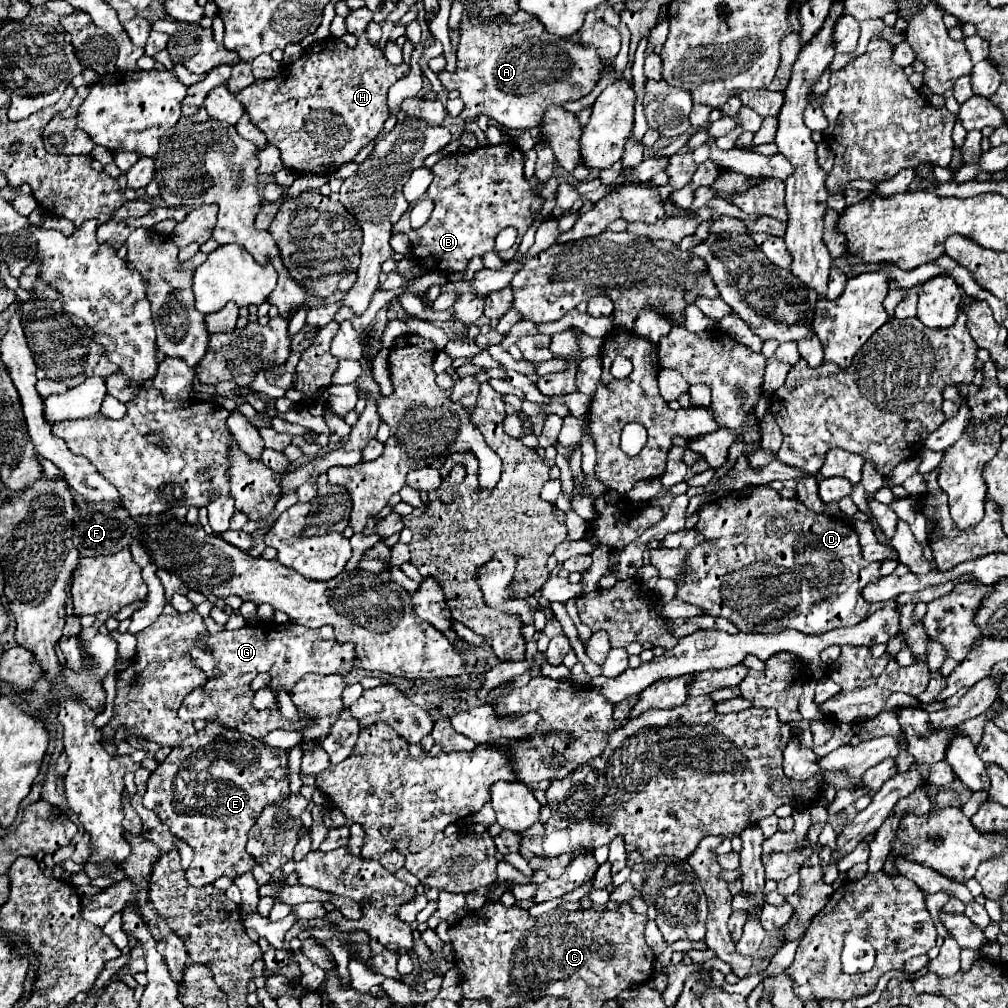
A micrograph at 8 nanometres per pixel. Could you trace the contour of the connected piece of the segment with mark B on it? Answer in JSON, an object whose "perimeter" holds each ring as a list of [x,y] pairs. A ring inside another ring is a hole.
{"perimeter":[[[517,143],[487,145],[463,155],[445,155],[431,167],[433,183],[423,195],[423,199],[431,199],[435,203],[431,217],[423,227],[411,229],[411,204],[395,223],[391,233],[403,233],[409,237],[411,257],[417,267],[441,275],[463,271],[471,257],[495,251],[497,233],[509,225],[517,229],[519,235],[515,243],[519,245],[527,227],[533,223],[535,211],[539,211],[543,205],[543,199],[531,191],[523,175],[523,163],[525,155]]]}

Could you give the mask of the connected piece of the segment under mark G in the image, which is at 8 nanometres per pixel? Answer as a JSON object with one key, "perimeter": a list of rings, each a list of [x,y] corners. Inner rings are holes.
{"perimeter":[[[295,623],[285,625],[245,625],[239,631],[221,631],[217,635],[207,637],[207,651],[191,649],[191,657],[195,657],[195,665],[207,673],[207,685],[203,691],[193,691],[181,707],[183,717],[189,719],[207,719],[209,715],[217,715],[219,723],[229,729],[239,729],[249,733],[251,737],[261,739],[273,729],[299,729],[305,725],[303,713],[299,713],[299,721],[285,719],[279,709],[273,711],[257,711],[249,707],[251,689],[249,683],[257,673],[271,673],[271,689],[283,685],[285,691],[291,689],[295,681],[299,681],[305,673],[349,673],[351,661],[355,659],[355,649],[351,643],[337,643],[331,627],[309,629]],[[213,669],[219,669],[219,675],[213,675]]]}

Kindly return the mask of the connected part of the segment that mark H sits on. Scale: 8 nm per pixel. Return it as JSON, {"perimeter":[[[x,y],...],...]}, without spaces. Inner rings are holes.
{"perimeter":[[[363,33],[353,49],[341,41],[315,43],[305,55],[301,55],[301,59],[287,65],[281,75],[263,81],[255,79],[255,83],[237,93],[237,99],[251,115],[251,121],[265,133],[267,143],[281,151],[285,169],[291,169],[297,175],[331,175],[345,161],[351,161],[361,147],[365,147],[383,129],[383,123],[389,117],[387,91],[405,73],[409,73],[407,63],[391,65],[385,55],[371,45],[367,33]]]}

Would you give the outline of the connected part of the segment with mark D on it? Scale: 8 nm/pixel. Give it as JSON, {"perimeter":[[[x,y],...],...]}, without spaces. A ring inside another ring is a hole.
{"perimeter":[[[757,485],[757,487],[751,487],[751,489],[737,491],[737,493],[727,493],[727,495],[723,495],[721,499],[717,499],[713,503],[701,505],[697,515],[699,515],[699,521],[697,521],[697,525],[693,529],[699,535],[703,535],[705,539],[687,553],[685,571],[677,581],[677,595],[675,595],[677,599],[701,607],[707,615],[717,615],[717,617],[729,619],[743,633],[781,633],[785,629],[795,629],[795,631],[801,631],[801,633],[819,635],[819,633],[825,633],[825,631],[831,631],[831,629],[837,629],[837,627],[857,625],[859,621],[863,621],[869,615],[871,603],[863,599],[861,591],[863,591],[863,587],[867,583],[877,581],[881,577],[881,573],[879,573],[881,563],[879,561],[865,561],[865,557],[861,553],[859,537],[857,537],[853,525],[847,519],[827,517],[827,515],[819,515],[815,511],[809,511],[799,499],[783,499],[769,485]]]}

